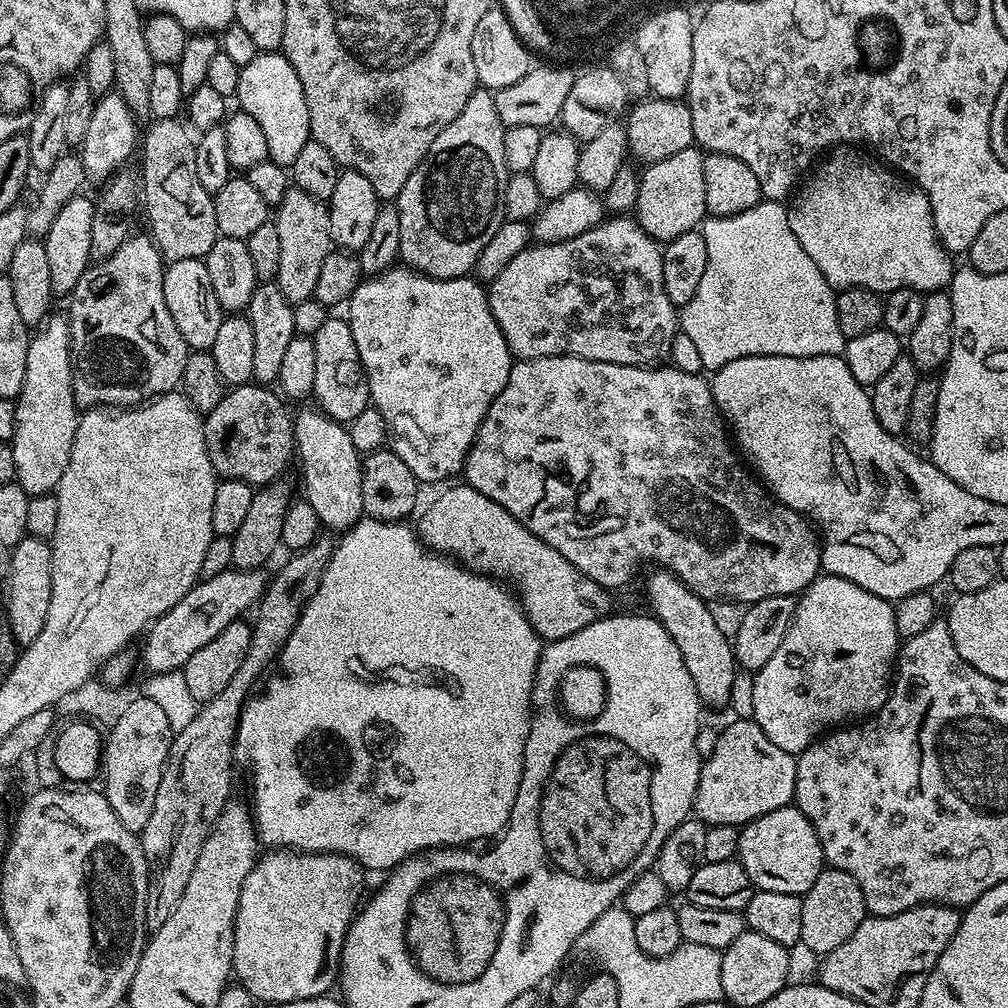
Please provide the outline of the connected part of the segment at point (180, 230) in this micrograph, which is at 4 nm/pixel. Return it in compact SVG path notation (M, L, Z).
M176 118L153 119L152 125L142 132L142 212L148 215L147 231L156 241L160 255L168 262L182 258L198 260L207 256L218 235L213 193L204 189L202 182L198 182L198 173L194 171L196 146L193 133L180 122Z

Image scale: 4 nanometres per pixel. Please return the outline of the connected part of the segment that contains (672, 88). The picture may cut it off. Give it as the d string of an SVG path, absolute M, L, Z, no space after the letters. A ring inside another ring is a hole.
M684 6L671 10L656 20L645 21L634 32L634 41L646 62L651 95L661 100L679 100L688 91L686 78L690 78L694 16L687 10Z

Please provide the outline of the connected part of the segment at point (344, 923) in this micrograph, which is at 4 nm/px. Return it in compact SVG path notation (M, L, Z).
M268 850L265 853L265 856L263 853L257 859L250 874L246 874L246 882L242 882L242 894L238 898L232 955L235 979L240 979L237 981L248 991L253 1001L260 1003L261 1000L272 1006L331 993L338 980L338 963L344 935L352 925L352 918L365 895L365 869L351 856L337 852Z

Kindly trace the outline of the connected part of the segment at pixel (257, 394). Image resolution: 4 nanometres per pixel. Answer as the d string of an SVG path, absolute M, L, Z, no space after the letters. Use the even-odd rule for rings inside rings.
M255 382L229 387L222 402L218 402L218 406L203 417L202 434L217 477L244 480L253 486L267 486L279 481L284 467L291 460L293 463L294 420L284 409L285 401L272 391L271 387Z

